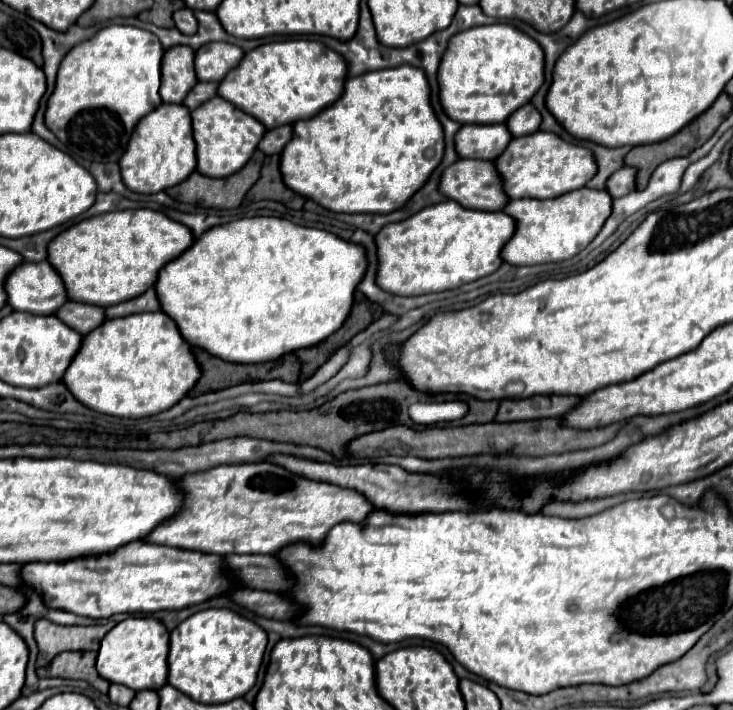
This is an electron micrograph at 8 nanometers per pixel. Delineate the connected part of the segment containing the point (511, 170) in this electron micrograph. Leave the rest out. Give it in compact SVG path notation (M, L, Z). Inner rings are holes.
M536 131L524 137L514 137L500 155L500 159L494 159L494 165L502 179L502 191L508 195L508 199L558 197L572 189L584 187L596 173L594 155L586 147L570 145L558 135L544 131Z

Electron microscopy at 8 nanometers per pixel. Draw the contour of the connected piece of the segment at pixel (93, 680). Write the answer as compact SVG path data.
M60 653L46 671L50 677L84 679L102 693L106 693L110 687L110 681L100 677L96 671L96 653Z

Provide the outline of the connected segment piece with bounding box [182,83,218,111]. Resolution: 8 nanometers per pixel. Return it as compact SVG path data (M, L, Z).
M196 83L196 85L190 89L190 93L188 93L188 97L184 99L182 105L190 107L190 111L192 111L192 109L198 107L200 103L216 97L216 89L218 89L218 83Z

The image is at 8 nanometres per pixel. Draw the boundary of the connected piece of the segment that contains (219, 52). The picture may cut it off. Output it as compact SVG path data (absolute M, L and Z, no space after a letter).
M216 41L202 45L196 51L194 59L194 71L200 81L220 81L232 67L240 63L244 57L244 51L238 45Z

